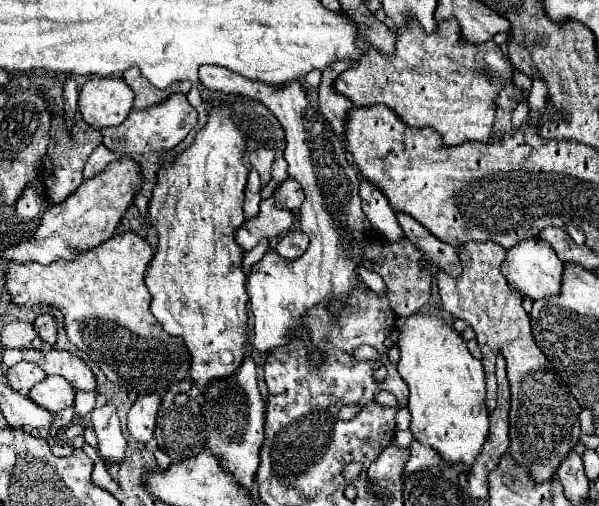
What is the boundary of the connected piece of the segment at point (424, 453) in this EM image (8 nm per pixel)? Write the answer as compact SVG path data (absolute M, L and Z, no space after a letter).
M413 441L411 447L409 447L409 451L411 451L411 457L409 457L407 465L405 465L405 473L423 471L423 469L439 465L443 461L441 455L433 447L427 447L427 445L419 443L419 441Z

